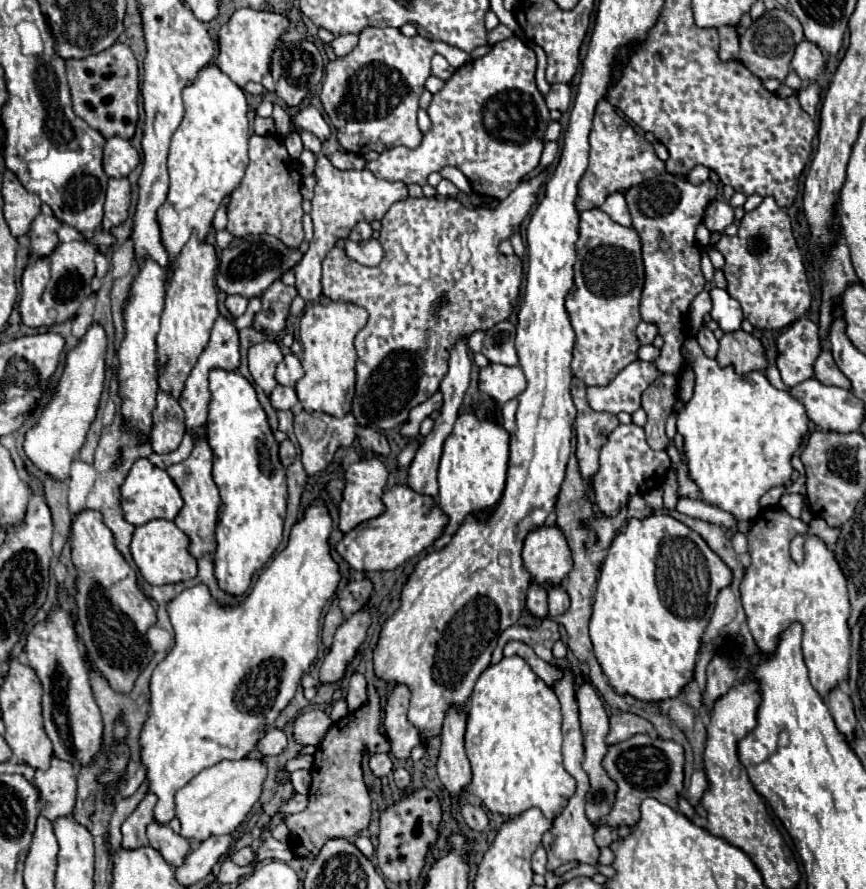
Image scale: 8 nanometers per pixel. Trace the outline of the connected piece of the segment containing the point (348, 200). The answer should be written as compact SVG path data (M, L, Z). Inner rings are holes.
M327 156L317 158L315 166L315 198L313 198L313 208L311 208L311 218L313 218L313 228L315 234L309 242L307 254L301 258L301 262L295 266L295 288L305 302L317 302L321 298L321 262L327 256L327 252L335 246L337 240L347 238L351 228L359 222L373 222L381 220L389 206L397 200L405 198L405 184L403 182L391 182L373 176L369 170L339 170L331 164Z

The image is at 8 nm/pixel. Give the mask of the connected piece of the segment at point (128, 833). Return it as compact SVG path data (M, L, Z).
M147 794L141 804L135 808L135 812L123 822L121 830L123 830L123 850L137 850L137 848L143 848L143 846L149 846L149 840L147 840L147 826L151 824L153 820L153 806L155 806L157 798L153 794Z

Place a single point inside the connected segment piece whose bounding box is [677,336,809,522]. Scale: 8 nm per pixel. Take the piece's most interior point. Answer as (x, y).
(739, 433)

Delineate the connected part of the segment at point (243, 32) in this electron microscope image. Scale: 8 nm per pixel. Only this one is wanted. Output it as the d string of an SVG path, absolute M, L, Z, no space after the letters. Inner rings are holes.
M237 10L231 14L231 18L219 28L219 56L217 66L239 86L245 86L247 82L261 82L263 76L271 68L271 54L279 42L279 38L291 30L295 22L287 18L285 14L275 14L267 10Z

